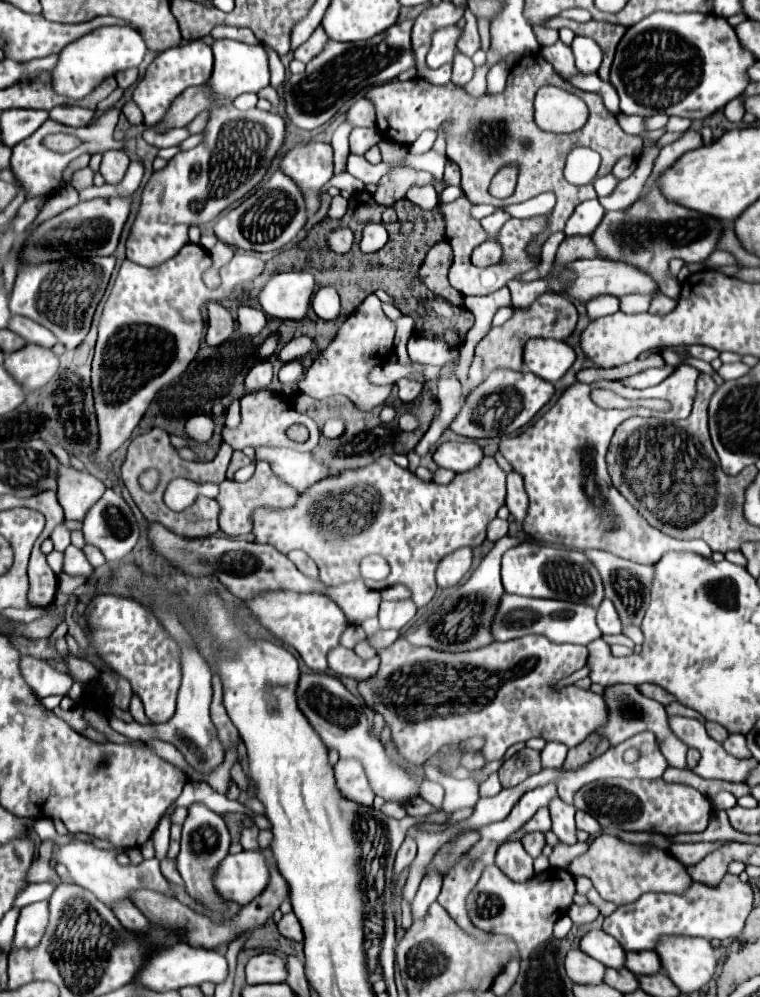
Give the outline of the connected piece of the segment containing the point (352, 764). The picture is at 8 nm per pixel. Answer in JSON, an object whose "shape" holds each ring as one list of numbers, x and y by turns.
{"shape":[[338,760,334,770,336,770,336,784,344,796,362,806,372,806,374,792,368,784,368,778,364,776,360,760]]}

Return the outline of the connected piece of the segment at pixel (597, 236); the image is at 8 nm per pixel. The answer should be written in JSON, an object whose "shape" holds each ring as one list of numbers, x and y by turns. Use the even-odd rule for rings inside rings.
{"shape":[[654,186,648,194,646,202,636,202,626,212,606,212,604,220,600,222,600,226,596,228,596,232,590,238,598,246,600,258,622,260,622,262,634,264,634,266,646,270,648,274,652,274,658,280,658,286,668,286,666,272,668,272,668,262,672,258,682,258,684,262,704,262,716,250,720,236,722,236,722,222,718,218,684,208,684,206,668,200,664,194,660,194,658,186]]}

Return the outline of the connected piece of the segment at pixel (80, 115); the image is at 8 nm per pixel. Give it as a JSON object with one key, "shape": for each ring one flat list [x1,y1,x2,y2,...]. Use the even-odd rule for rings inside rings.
{"shape":[[56,106,50,110,50,118,66,126,86,126,94,118,94,112,80,106]]}

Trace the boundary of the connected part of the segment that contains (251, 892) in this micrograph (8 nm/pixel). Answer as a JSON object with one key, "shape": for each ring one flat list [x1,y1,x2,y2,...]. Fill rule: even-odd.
{"shape":[[242,850,240,854,232,854,228,856,218,872,216,872,216,888,220,890,220,894,230,900,230,902,236,902,240,906,246,906,250,904,260,892,264,892,264,888,268,886,268,880,270,880,270,868,268,868,268,860,262,852,258,850]]}

